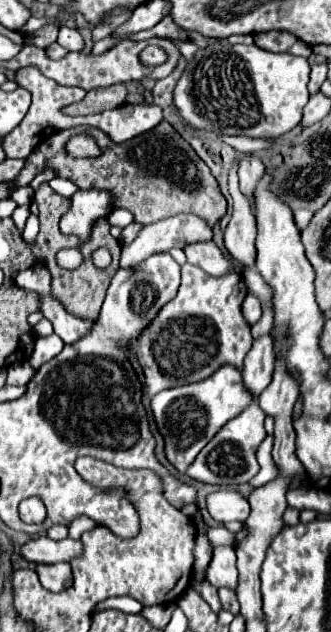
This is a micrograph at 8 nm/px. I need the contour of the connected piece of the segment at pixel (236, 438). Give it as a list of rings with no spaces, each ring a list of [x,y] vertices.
[[[251,404],[247,410],[243,410],[237,418],[227,422],[209,440],[209,444],[199,452],[195,462],[189,466],[187,476],[191,476],[193,480],[199,480],[199,482],[219,484],[219,486],[231,486],[231,484],[249,482],[259,472],[259,464],[257,464],[255,452],[257,452],[259,444],[265,438],[263,420],[265,420],[265,412],[257,404]]]

